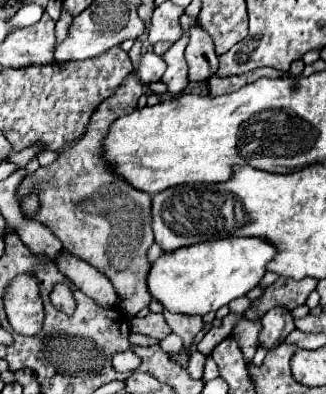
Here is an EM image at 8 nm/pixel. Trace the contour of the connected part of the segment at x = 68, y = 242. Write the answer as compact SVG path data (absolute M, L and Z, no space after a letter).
M143 53L139 65L141 79L129 75L125 83L121 83L121 87L95 109L85 135L65 147L55 163L49 167L39 167L35 175L21 181L17 187L17 199L37 189L41 211L35 219L45 223L61 239L69 253L85 259L111 279L115 291L123 295L121 309L127 317L135 317L151 301L147 287L147 273L151 267L147 249L153 245L151 195L135 189L113 171L113 167L103 157L103 139L119 117L137 109L137 99L145 91L143 83L149 85L159 81L163 73L163 57L155 53Z

